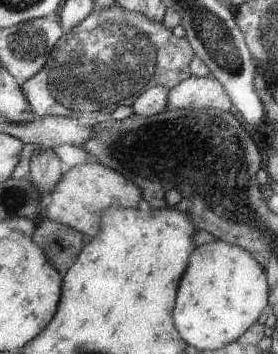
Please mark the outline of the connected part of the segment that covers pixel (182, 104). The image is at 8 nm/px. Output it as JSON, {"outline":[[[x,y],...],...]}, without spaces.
{"outline":[[[210,75],[210,77],[188,77],[180,85],[168,89],[166,95],[166,111],[182,109],[182,111],[200,111],[200,109],[214,109],[224,113],[236,113],[232,107],[224,87]]]}

